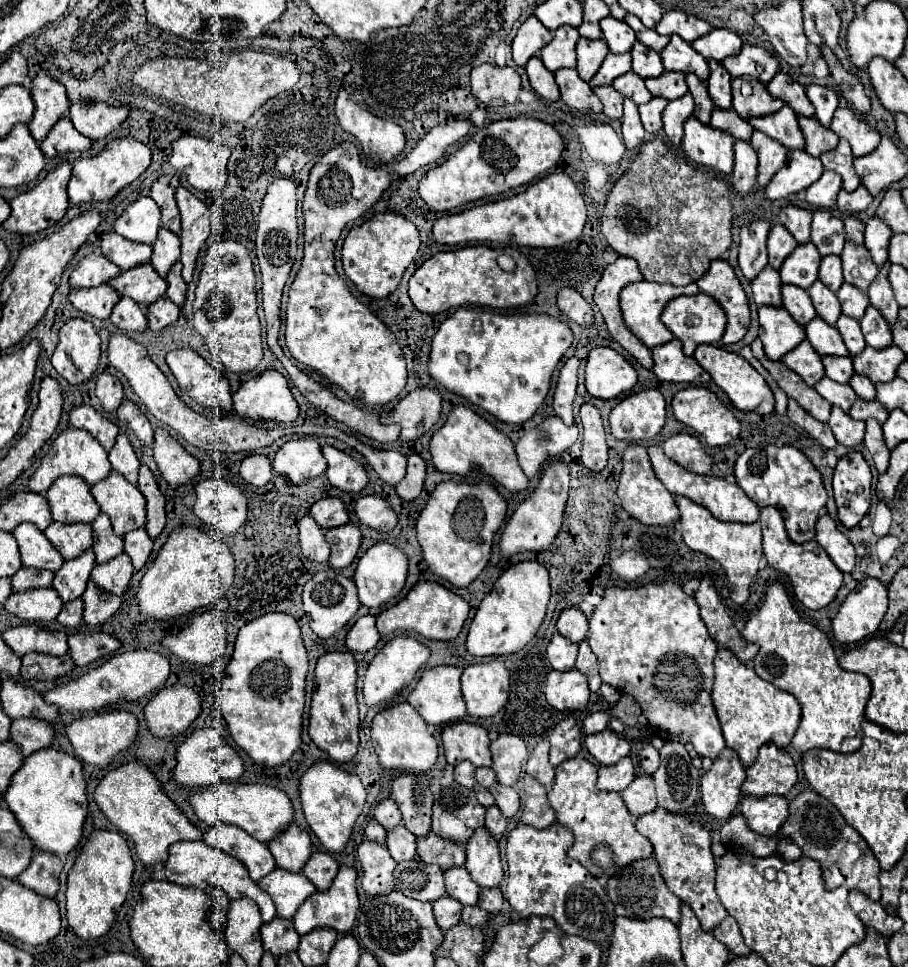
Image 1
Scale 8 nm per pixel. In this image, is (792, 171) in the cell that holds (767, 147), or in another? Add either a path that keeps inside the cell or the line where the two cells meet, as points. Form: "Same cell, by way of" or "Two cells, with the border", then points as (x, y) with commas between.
Two cells, with the border (765, 187), (769, 185), (769, 182), (773, 179), (773, 176), (775, 176), (775, 174), (785, 165), (788, 149)

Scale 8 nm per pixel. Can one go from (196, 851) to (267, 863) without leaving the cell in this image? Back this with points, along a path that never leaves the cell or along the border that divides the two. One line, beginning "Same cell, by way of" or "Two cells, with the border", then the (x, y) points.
Two cells, with the border (202, 840), (206, 845), (218, 848), (230, 854), (233, 858), (240, 860), (245, 865), (251, 880), (257, 883)

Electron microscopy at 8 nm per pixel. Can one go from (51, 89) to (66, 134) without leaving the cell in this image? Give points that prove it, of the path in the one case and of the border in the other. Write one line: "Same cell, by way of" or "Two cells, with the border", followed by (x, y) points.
Two cells, with the border (39, 143), (47, 137), (47, 134), (49, 134), (57, 120), (60, 120), (63, 116), (68, 116)

